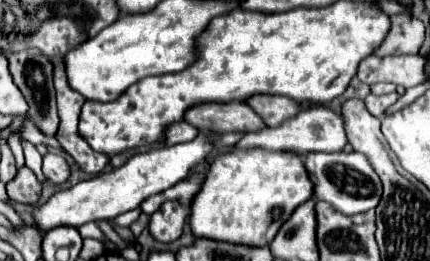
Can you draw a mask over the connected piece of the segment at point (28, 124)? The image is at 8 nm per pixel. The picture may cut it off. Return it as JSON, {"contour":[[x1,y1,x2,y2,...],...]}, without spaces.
{"contour":[[28,117,24,118,21,135,23,139,29,141,34,145,38,144,50,145,66,153,66,151,61,147,56,138,50,138,48,136,43,135,42,132,40,132,40,130,36,128,32,120,30,120,30,118]]}

